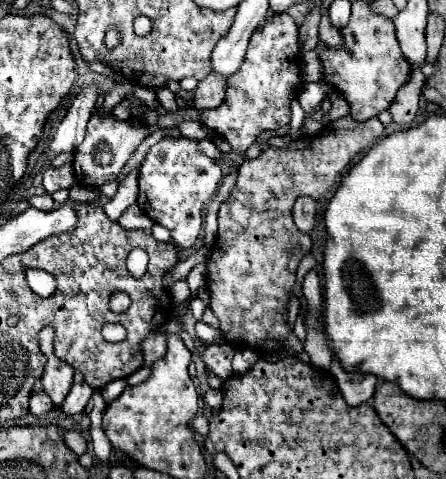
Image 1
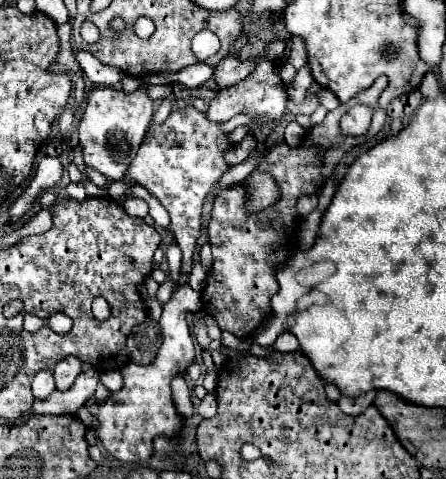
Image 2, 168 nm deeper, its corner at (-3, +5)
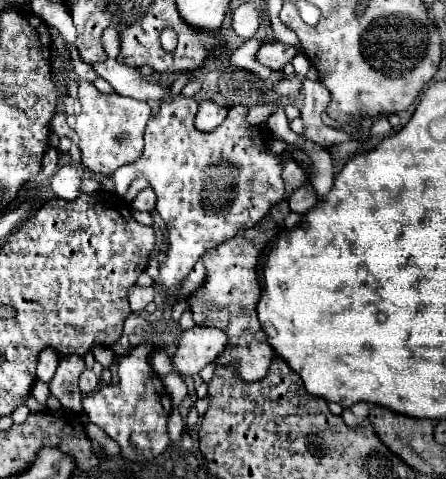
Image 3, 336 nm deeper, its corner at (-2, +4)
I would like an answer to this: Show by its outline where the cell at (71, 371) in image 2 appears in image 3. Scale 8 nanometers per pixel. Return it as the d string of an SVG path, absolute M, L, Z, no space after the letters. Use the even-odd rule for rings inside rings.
M76 354L64 356L58 364L54 378L50 380L50 392L62 402L66 410L72 410L72 412L82 410L82 402L80 402L82 394L78 388L78 378L84 368L86 366L82 356L76 356Z

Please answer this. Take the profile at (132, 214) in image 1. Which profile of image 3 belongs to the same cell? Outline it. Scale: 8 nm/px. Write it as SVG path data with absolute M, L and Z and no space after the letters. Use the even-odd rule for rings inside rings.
M152 186L144 188L132 202L132 208L134 210L140 210L140 212L152 212L154 210L154 204L156 204L156 194L152 190Z

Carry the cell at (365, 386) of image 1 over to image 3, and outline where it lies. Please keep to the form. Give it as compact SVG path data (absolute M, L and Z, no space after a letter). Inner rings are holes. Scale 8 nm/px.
M358 402L352 408L346 408L342 412L342 418L344 418L344 422L346 422L348 428L356 428L356 426L360 426L364 422L364 418L368 416L368 410L370 410L370 404Z

